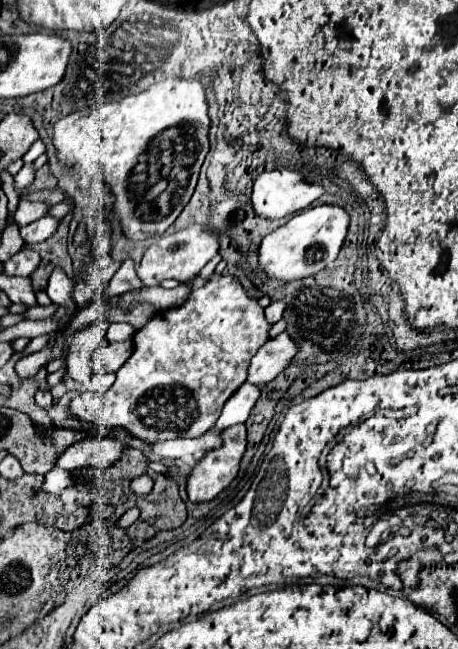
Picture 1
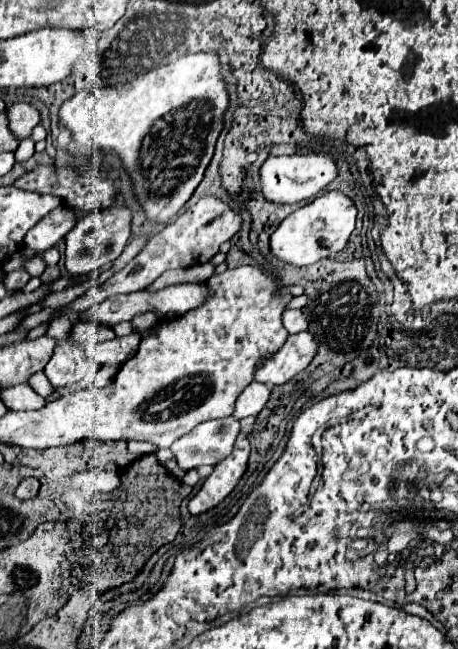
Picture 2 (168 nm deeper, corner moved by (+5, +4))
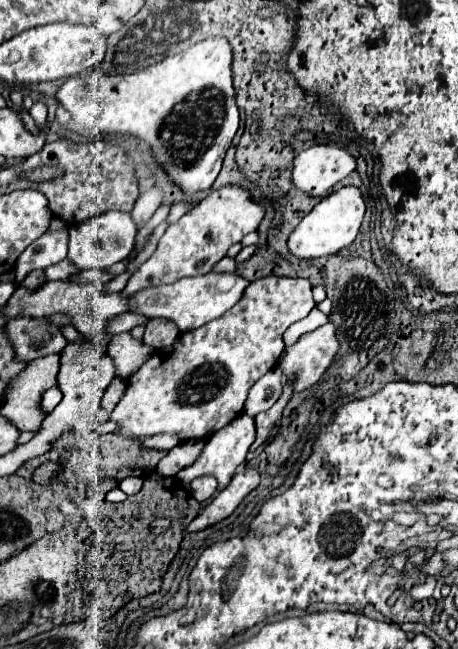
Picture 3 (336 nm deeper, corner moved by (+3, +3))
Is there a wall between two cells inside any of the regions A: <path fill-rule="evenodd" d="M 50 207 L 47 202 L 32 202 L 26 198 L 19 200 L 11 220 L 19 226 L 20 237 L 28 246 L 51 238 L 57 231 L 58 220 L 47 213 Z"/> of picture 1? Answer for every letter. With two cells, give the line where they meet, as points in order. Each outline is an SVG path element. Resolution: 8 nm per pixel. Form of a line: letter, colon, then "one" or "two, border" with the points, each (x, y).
A: two, border (47, 214), (33, 220), (19, 226)

